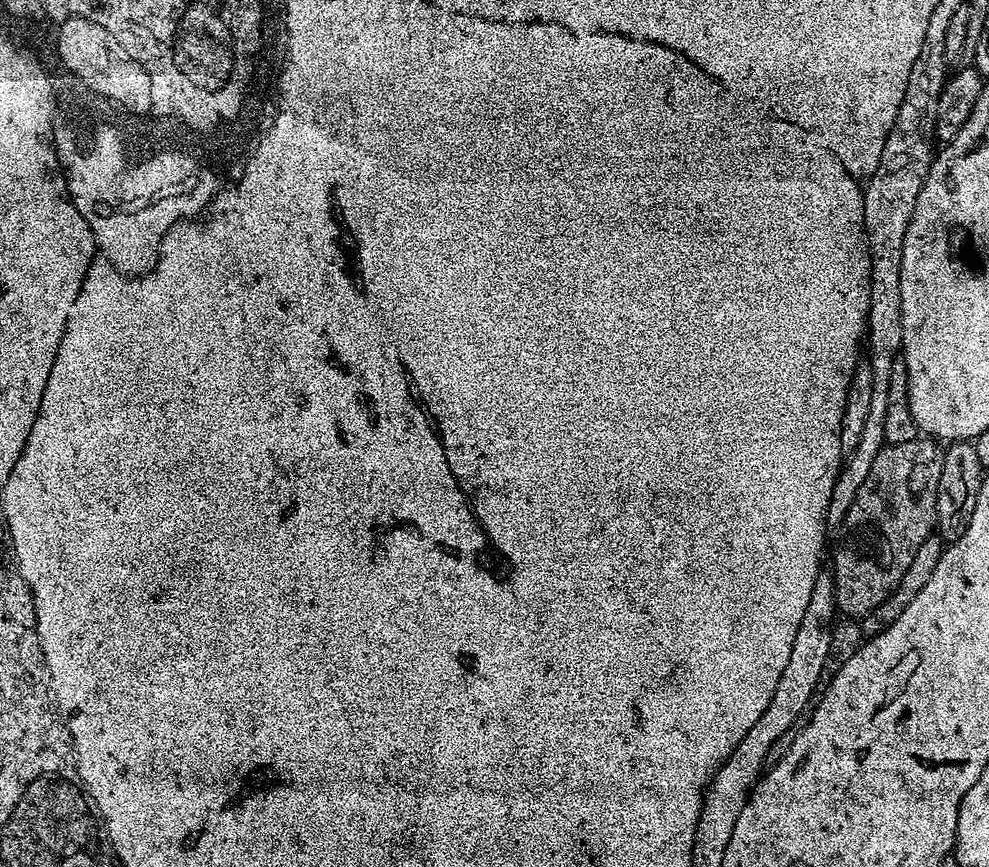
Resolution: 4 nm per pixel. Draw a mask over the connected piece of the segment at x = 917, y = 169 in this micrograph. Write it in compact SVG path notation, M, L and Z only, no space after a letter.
M910 66L910 78L902 85L902 106L895 109L892 129L884 143L882 158L862 188L862 203L873 213L875 234L875 272L868 278L866 340L872 343L872 356L887 362L902 348L900 329L900 263L906 226L914 212L922 182L934 159L934 137L938 98L944 89L949 68Z

